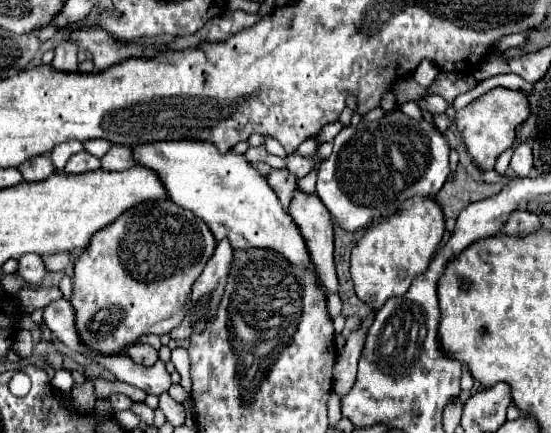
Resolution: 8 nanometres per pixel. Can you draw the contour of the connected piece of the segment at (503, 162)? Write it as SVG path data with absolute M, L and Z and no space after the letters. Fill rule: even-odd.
M511 147L504 151L498 158L494 167L494 170L499 174L504 174L508 167L514 151L514 147Z

